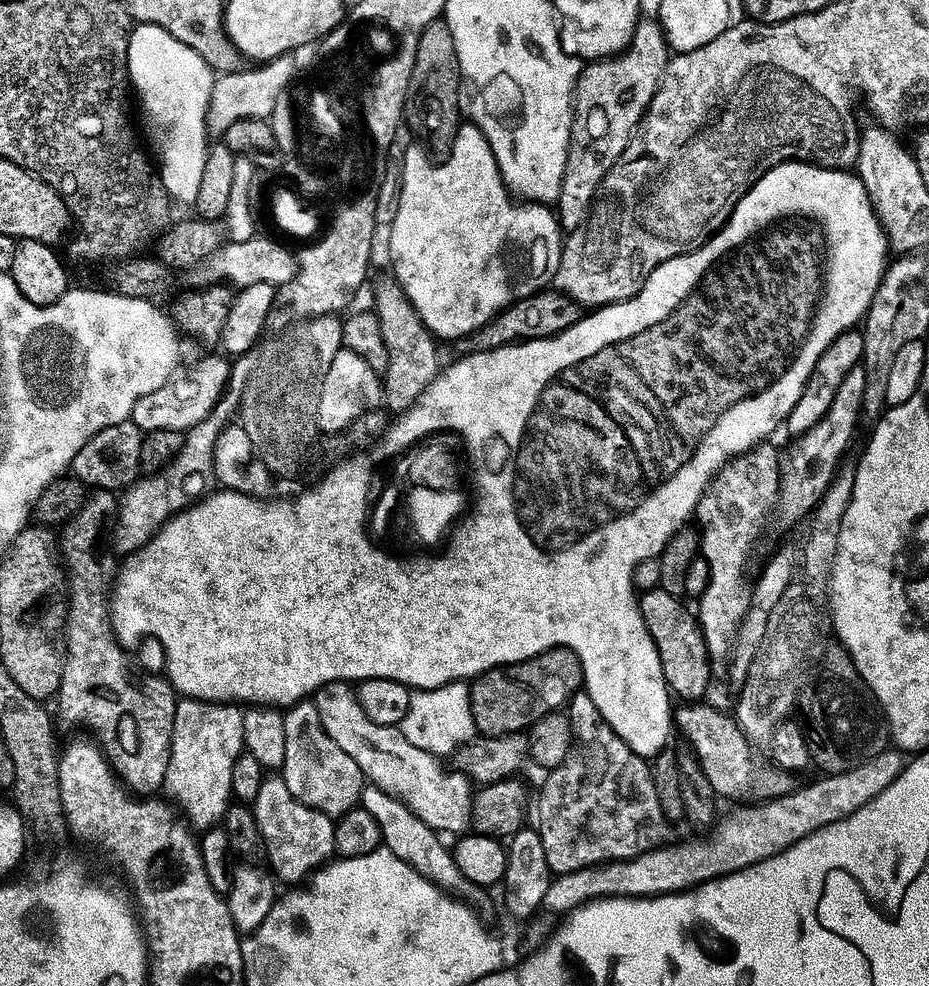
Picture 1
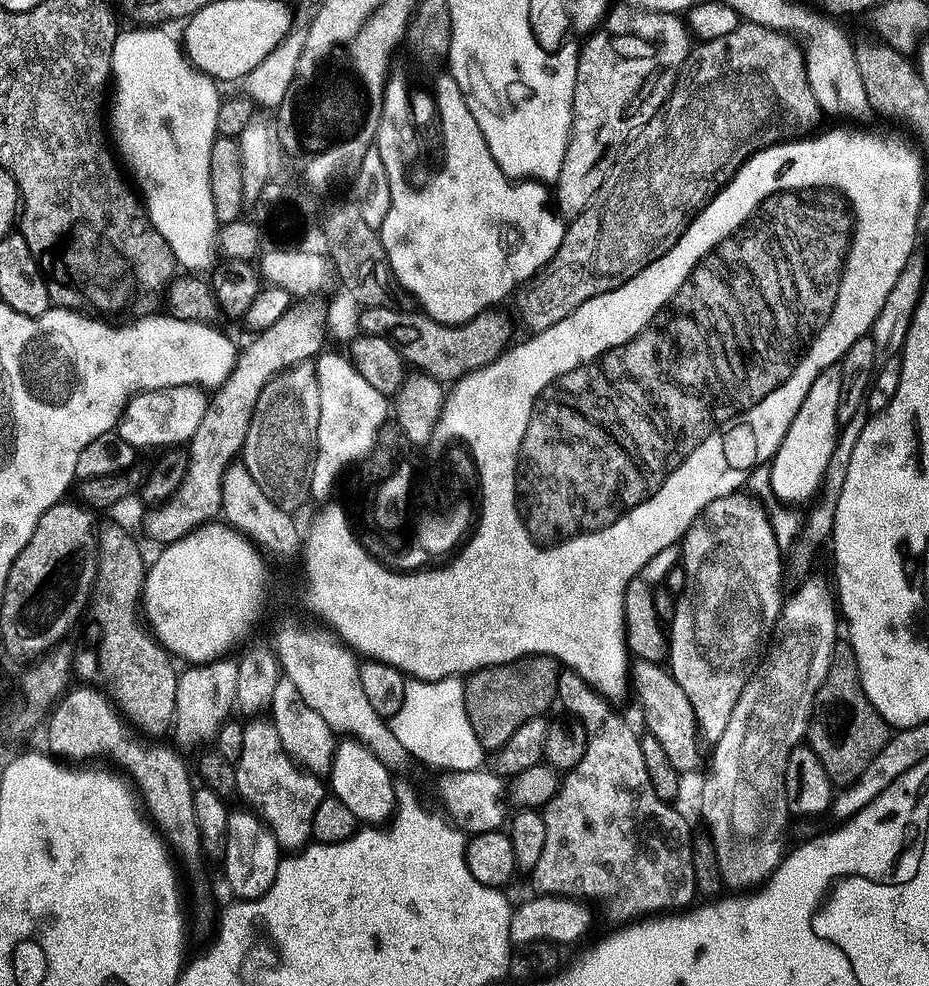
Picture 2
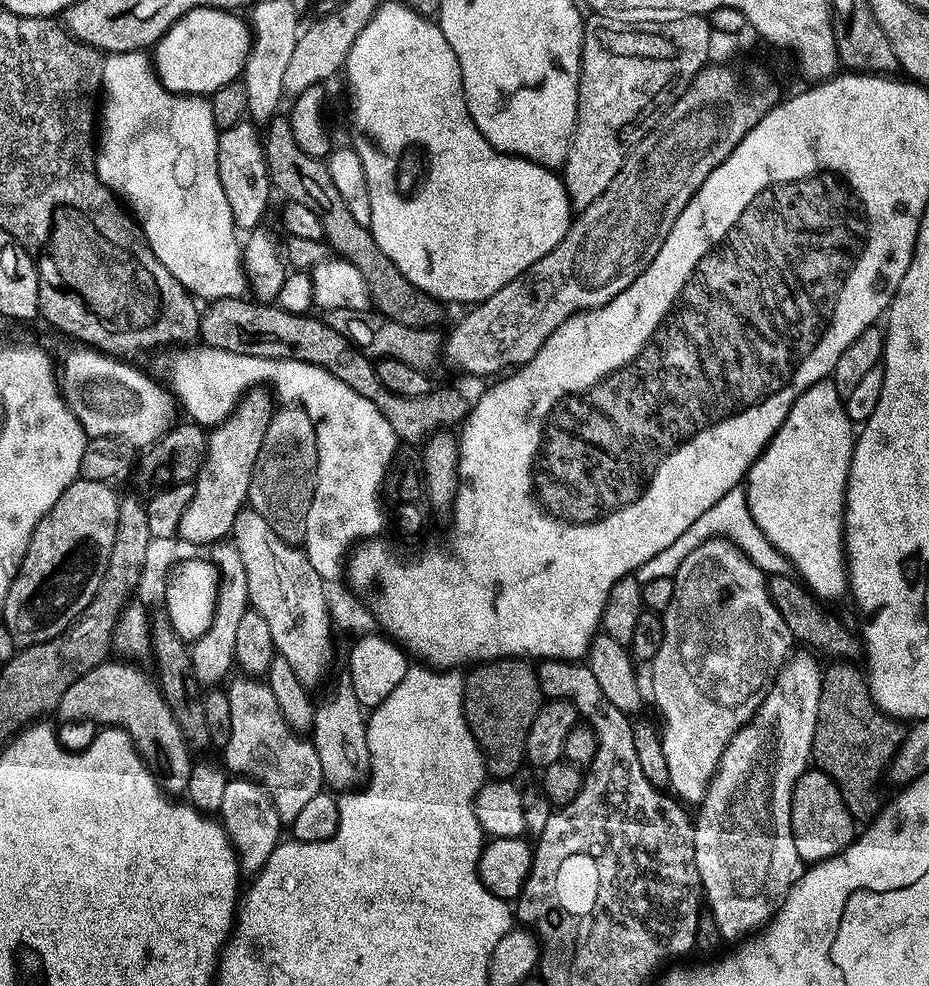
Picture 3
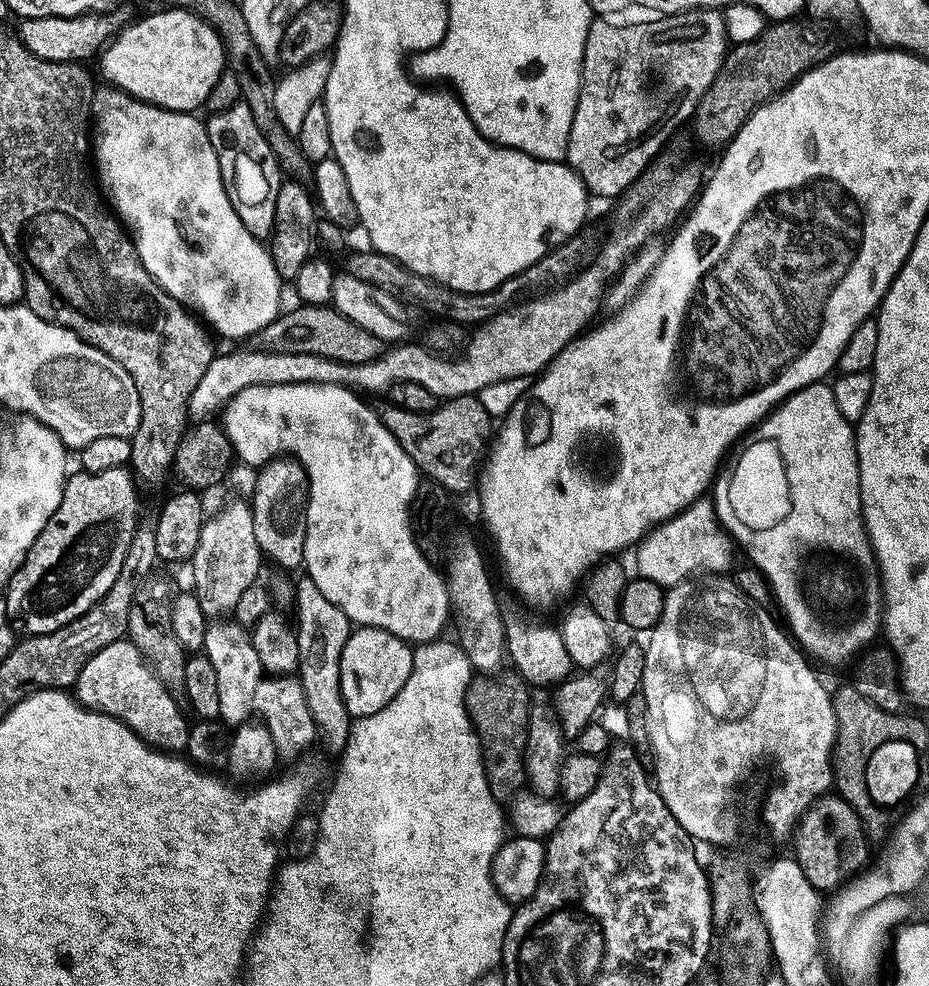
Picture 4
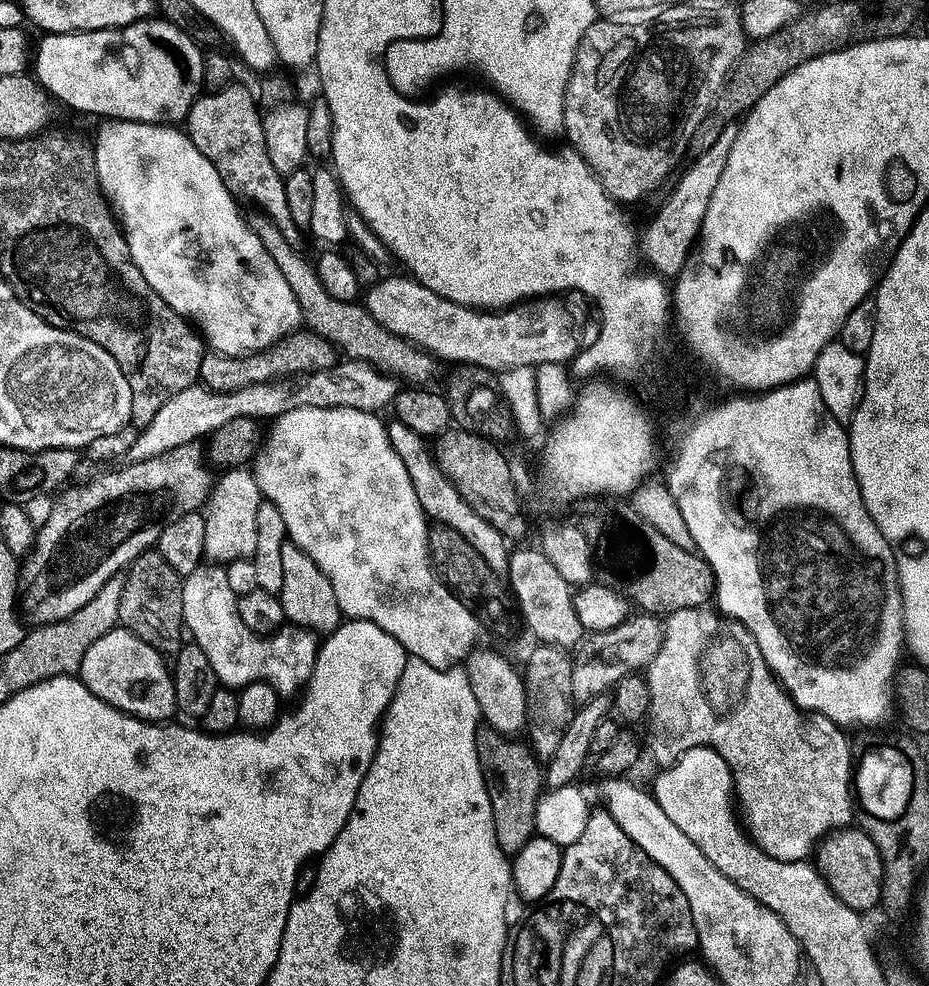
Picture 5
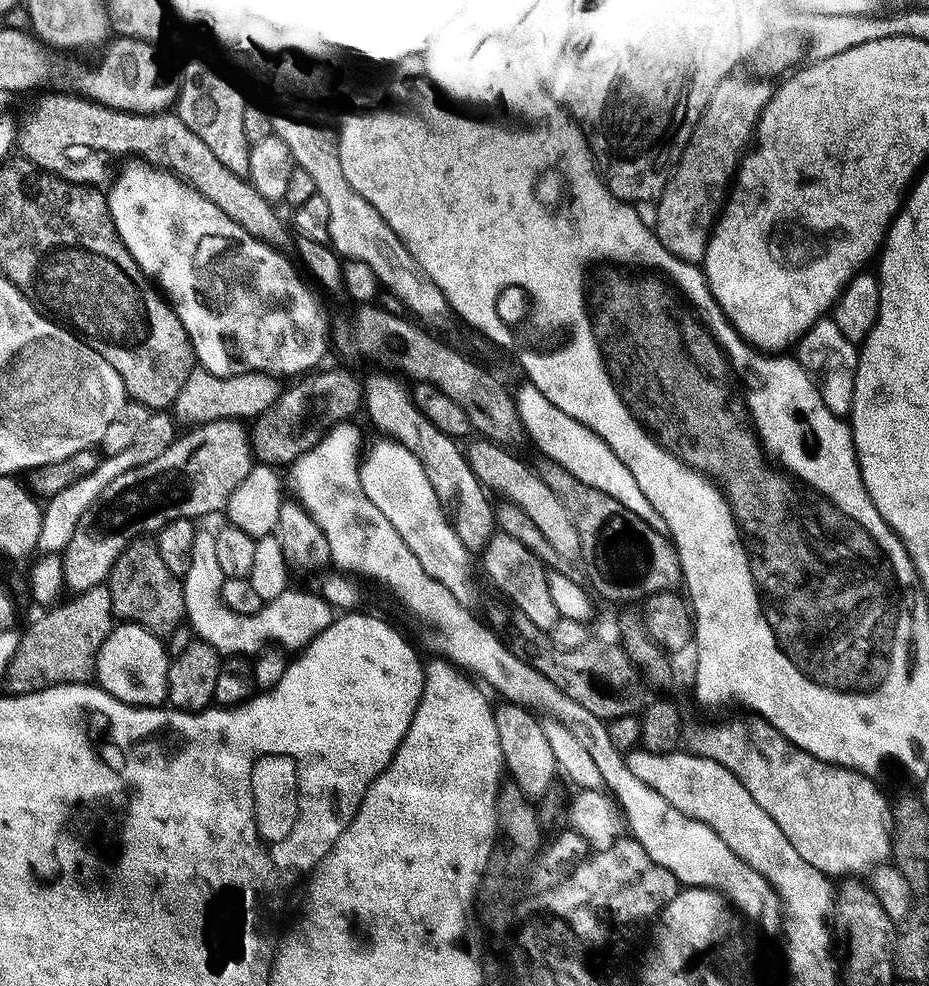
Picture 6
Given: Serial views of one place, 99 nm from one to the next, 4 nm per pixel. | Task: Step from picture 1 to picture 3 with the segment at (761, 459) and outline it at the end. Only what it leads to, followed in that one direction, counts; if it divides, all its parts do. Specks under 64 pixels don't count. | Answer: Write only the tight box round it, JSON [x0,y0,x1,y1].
[651,539,794,806]

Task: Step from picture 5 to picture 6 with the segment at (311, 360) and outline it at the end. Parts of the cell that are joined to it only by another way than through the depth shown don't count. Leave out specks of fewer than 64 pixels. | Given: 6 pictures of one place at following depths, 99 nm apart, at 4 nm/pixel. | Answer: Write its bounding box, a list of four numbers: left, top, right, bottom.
[174,367,282,426]

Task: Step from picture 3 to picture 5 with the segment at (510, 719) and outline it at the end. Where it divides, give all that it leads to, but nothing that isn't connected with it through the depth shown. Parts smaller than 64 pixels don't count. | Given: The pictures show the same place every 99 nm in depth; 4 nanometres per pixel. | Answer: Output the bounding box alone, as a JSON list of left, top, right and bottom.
[476,726,546,858]

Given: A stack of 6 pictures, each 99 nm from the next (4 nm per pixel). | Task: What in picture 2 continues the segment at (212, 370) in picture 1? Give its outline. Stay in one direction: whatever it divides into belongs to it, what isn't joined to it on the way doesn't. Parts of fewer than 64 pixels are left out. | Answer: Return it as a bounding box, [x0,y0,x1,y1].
[118,387,209,450]

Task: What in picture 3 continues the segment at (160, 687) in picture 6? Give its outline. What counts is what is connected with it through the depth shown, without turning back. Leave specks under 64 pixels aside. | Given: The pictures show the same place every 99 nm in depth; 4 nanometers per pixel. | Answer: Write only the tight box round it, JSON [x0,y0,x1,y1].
[58,662,194,798]

